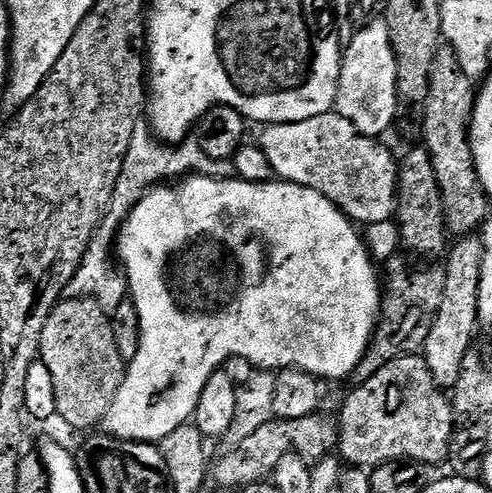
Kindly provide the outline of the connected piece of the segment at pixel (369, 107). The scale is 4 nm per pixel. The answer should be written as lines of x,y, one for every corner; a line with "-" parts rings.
383,18
363,24
352,38
347,40
340,61
340,80
334,110
336,114
346,117
346,121
350,121
350,125
354,125
358,133
373,137
383,136
383,131
390,130
392,122
398,119
398,61
394,57
390,29

